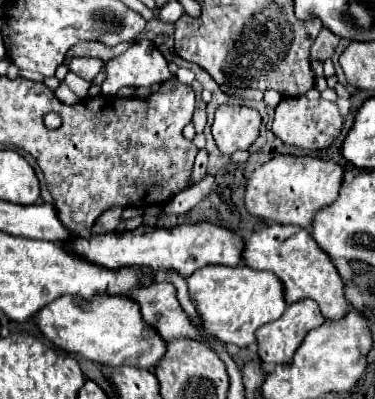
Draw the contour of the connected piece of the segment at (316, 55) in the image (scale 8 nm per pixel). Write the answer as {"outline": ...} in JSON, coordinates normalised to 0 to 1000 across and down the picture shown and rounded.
{"outline":[[[869,68],[853,78],[853,88],[843,93],[837,113],[827,118],[827,143],[832,148],[848,148],[848,153],[869,153],[891,138],[891,123],[901,113],[907,93],[891,88],[885,78],[869,78]]]}

